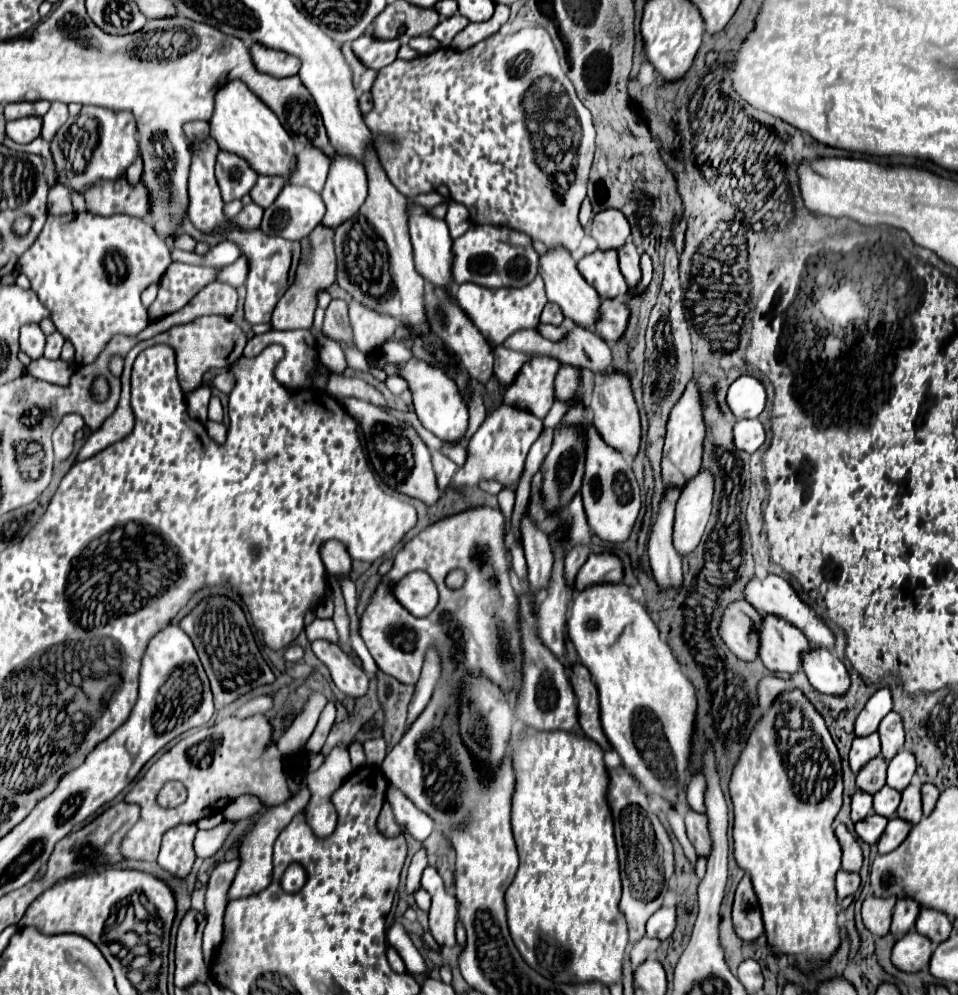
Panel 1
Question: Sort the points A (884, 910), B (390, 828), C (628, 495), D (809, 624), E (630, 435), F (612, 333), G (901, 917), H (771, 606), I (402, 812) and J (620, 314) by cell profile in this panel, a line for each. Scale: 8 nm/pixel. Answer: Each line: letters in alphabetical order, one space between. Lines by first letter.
A
B
C
D H
E
F J
G
I

